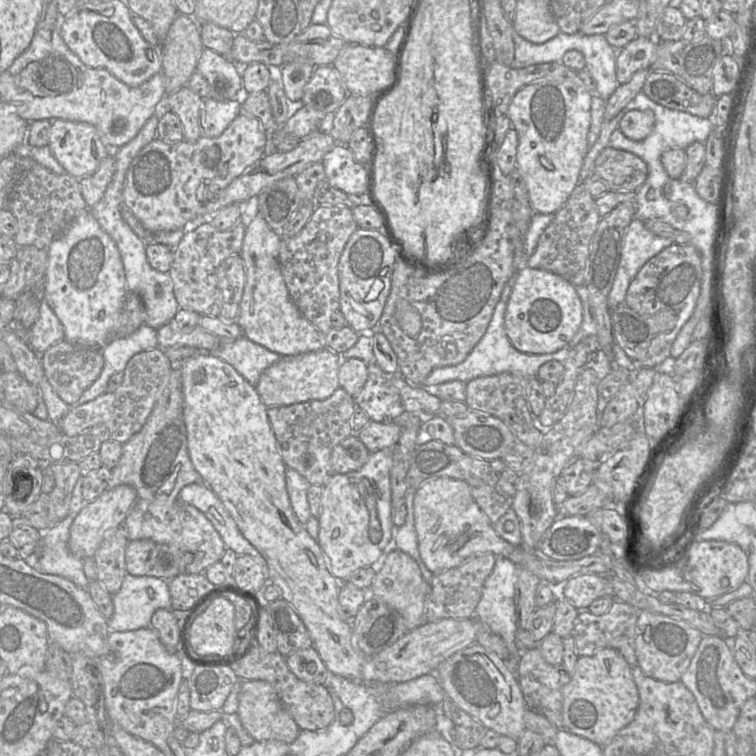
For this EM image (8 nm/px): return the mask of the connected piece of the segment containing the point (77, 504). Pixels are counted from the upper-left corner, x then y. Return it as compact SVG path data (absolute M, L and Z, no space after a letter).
M83 477L78 478L74 487L69 514L44 531L38 554L24 560L41 573L62 576L88 589L90 581L83 569L83 559L72 554L68 547L71 526L86 503L82 493Z

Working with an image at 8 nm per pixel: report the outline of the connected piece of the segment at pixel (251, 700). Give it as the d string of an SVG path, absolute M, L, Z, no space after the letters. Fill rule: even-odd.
M244 680L241 682L237 714L245 730L258 742L276 740L292 743L301 730L285 709L275 688L264 680Z

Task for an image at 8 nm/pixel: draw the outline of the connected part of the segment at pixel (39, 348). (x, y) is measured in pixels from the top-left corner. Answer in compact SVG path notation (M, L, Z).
M45 300L40 303L39 318L28 330L17 327L14 326L21 338L38 355L42 355L52 345L65 340L64 327Z

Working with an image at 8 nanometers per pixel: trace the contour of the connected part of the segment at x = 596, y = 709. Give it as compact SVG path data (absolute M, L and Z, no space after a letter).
M612 648L597 650L592 656L581 656L571 680L563 687L563 723L565 730L603 747L634 719L639 706L639 693L632 677L632 667L620 652Z

